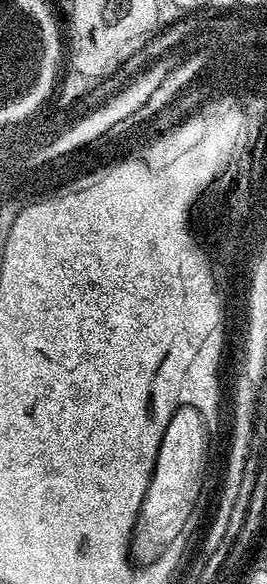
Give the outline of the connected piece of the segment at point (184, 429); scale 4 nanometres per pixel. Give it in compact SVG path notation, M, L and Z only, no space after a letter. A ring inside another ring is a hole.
M181 409L168 427L165 445L158 449L154 475L147 485L146 497L142 501L141 523L133 534L132 552L143 555L144 562L150 562L161 553L161 547L175 537L181 527L181 519L187 517L199 487L201 463L203 463L203 433L199 417L191 409Z

